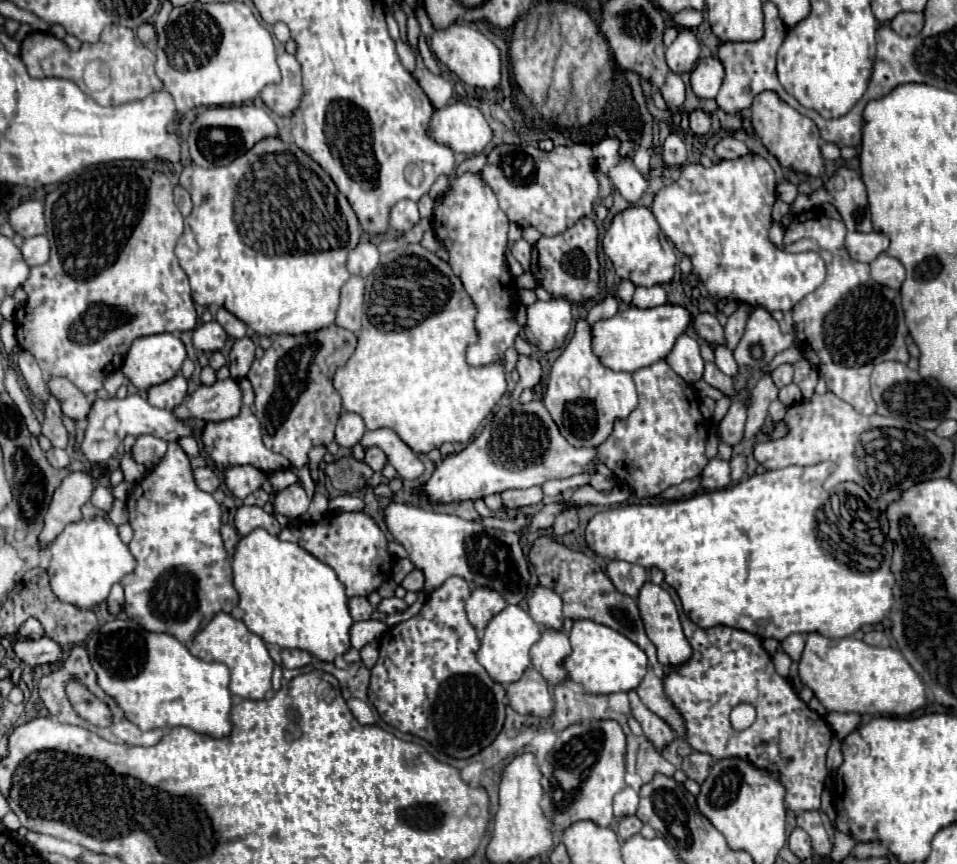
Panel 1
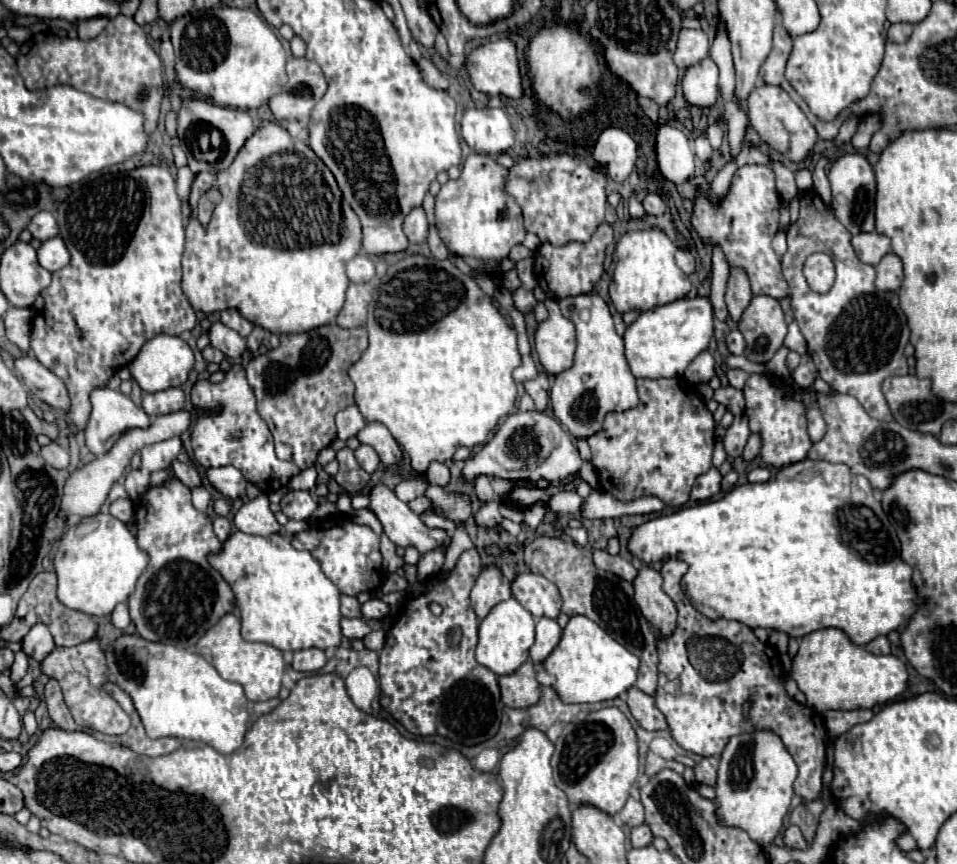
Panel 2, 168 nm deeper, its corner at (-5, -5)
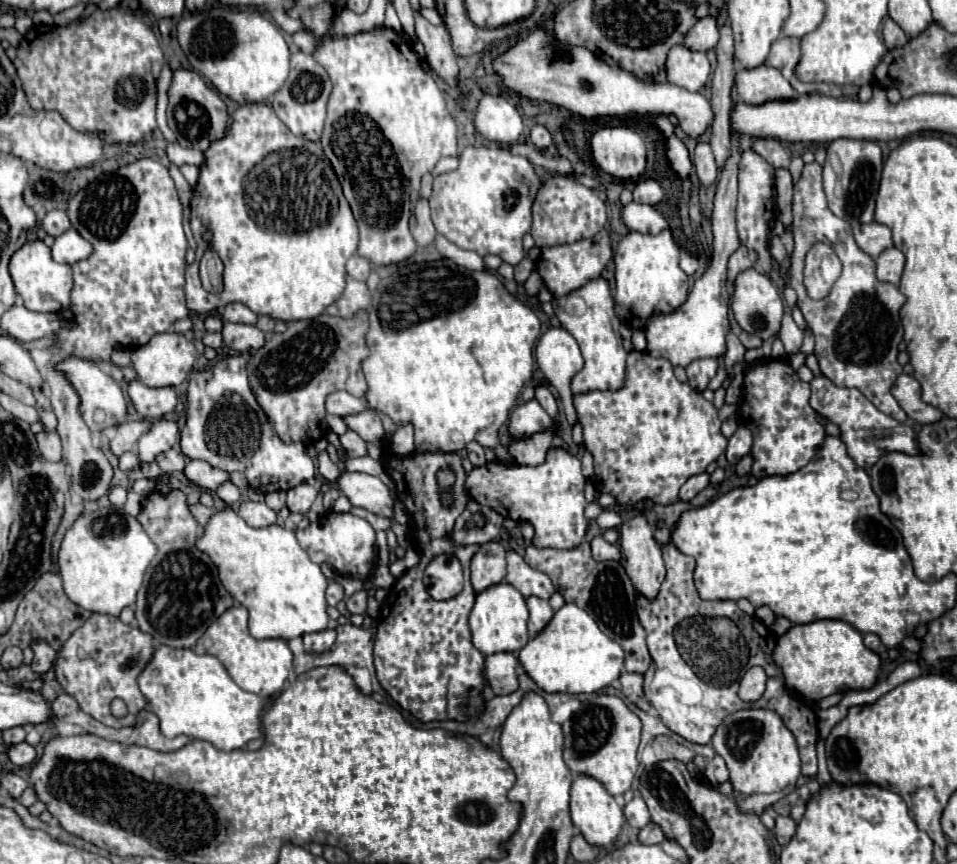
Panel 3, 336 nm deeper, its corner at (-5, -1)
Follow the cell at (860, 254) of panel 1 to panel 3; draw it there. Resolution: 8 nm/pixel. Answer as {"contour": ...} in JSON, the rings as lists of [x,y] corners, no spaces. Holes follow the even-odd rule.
{"contour":[[[869,223],[869,225],[857,225],[853,229],[853,235],[855,235],[855,241],[857,245],[869,253],[873,259],[883,253],[885,249],[893,247],[893,239],[891,239],[891,229],[887,225],[881,225],[881,223]]]}

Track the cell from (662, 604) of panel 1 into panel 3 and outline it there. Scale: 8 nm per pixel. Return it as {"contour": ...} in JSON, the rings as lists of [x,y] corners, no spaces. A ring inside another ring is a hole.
{"contour":[[[637,515],[621,525],[621,551],[625,555],[625,571],[639,595],[655,599],[665,579],[661,547],[655,543],[651,527],[643,515]]]}

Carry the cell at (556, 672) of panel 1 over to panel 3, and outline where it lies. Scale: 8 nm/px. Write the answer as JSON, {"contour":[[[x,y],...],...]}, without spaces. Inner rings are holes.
{"contour":[[[529,597],[527,607],[529,607],[529,637],[533,639],[545,629],[545,625],[553,619],[555,613],[547,601],[541,601],[537,597]]]}

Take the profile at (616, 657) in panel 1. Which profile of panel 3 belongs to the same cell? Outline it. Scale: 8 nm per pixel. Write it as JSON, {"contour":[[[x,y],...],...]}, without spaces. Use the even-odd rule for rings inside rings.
{"contour":[[[565,603],[549,625],[519,651],[521,665],[545,693],[597,693],[619,679],[625,667],[625,651],[611,641],[593,617],[573,603]]]}

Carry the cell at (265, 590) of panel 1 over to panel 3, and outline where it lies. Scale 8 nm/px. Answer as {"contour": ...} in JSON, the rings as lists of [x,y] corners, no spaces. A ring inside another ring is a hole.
{"contour":[[[225,509],[209,519],[197,549],[211,557],[225,589],[249,611],[249,633],[255,639],[291,641],[329,627],[325,599],[329,581],[301,549],[295,531],[279,525],[253,529],[233,509]]]}

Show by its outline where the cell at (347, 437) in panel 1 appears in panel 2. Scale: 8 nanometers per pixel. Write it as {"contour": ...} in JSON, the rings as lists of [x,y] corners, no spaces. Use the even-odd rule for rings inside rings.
{"contour":[[[349,405],[349,407],[341,409],[337,413],[335,421],[337,421],[337,433],[339,433],[341,441],[345,441],[349,437],[355,437],[365,427],[365,419],[355,405]]]}

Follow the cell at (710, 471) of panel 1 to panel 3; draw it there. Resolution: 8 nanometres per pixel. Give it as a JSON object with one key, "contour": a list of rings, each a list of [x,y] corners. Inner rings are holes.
{"contour":[[[699,473],[689,477],[689,481],[681,487],[679,491],[679,499],[681,501],[691,501],[699,491],[703,491],[709,485],[709,473]]]}

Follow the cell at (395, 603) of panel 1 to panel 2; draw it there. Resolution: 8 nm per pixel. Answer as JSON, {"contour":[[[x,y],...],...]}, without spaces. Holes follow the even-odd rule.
{"contour":[[[373,597],[367,603],[361,603],[361,619],[369,621],[369,619],[383,619],[385,615],[389,615],[389,605],[385,605],[381,599]]]}

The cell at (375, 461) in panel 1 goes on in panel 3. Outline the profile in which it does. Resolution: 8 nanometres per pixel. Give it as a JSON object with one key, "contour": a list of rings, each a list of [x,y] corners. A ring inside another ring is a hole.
{"contour":[[[347,431],[345,435],[341,435],[341,445],[349,457],[365,457],[367,455],[367,443],[353,431]]]}

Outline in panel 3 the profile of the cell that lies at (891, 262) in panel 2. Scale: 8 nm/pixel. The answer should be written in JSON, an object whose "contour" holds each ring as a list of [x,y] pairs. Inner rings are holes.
{"contour":[[[891,247],[891,249],[885,249],[875,261],[877,261],[877,279],[881,283],[899,285],[905,269],[905,255],[899,249]]]}

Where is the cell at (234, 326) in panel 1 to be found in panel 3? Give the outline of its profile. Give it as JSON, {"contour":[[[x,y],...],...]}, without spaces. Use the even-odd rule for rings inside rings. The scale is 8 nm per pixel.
{"contour":[[[229,303],[223,309],[223,321],[231,321],[231,323],[243,323],[243,325],[255,325],[257,323],[257,315],[245,307],[243,303]]]}

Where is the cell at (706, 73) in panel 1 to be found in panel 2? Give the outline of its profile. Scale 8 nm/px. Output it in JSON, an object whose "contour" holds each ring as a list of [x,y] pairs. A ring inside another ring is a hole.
{"contour":[[[707,57],[699,61],[697,65],[691,65],[685,69],[681,77],[681,87],[683,87],[683,97],[689,105],[699,105],[699,107],[711,107],[717,97],[717,65]]]}

